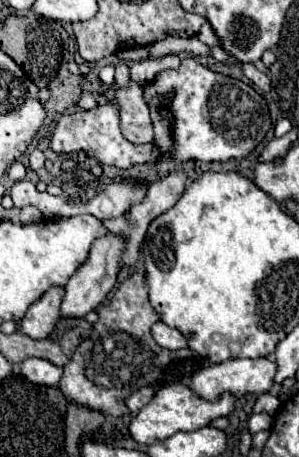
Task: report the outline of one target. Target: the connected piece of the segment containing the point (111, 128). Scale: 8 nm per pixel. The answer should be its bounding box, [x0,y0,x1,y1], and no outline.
[51,105,157,169]

